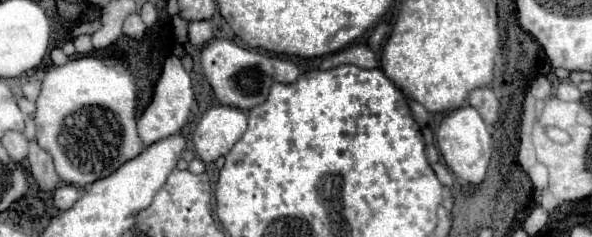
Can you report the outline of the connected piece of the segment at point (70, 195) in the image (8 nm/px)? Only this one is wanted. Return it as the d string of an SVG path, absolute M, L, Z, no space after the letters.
M61 185L55 189L55 195L53 195L55 205L63 211L71 209L79 197L81 197L81 189L75 185Z

